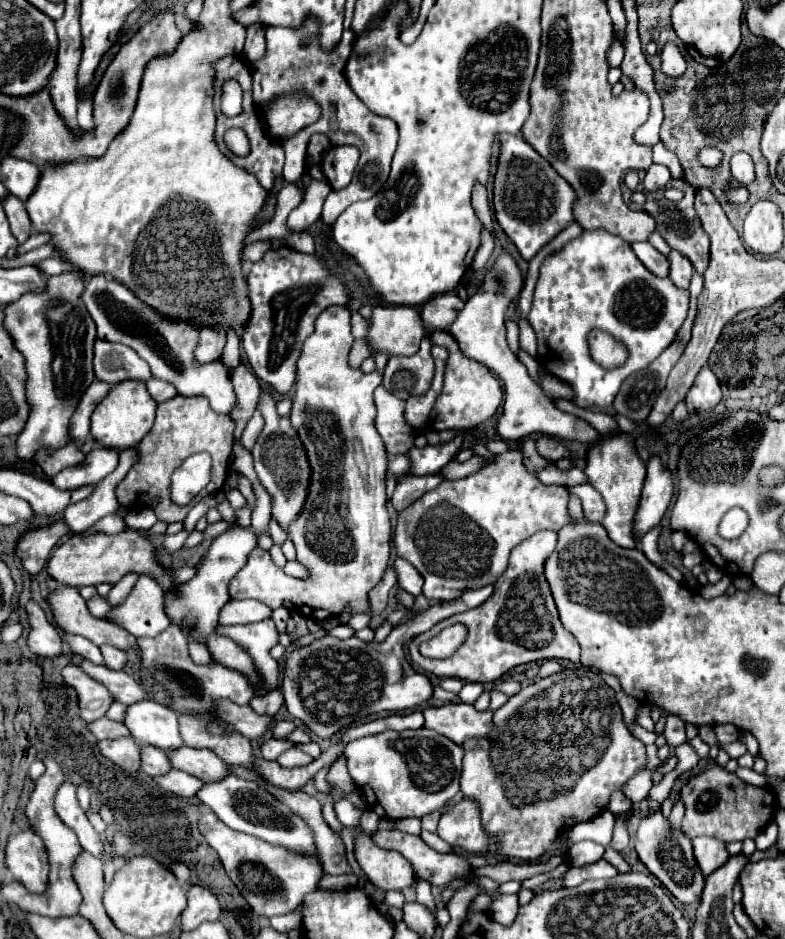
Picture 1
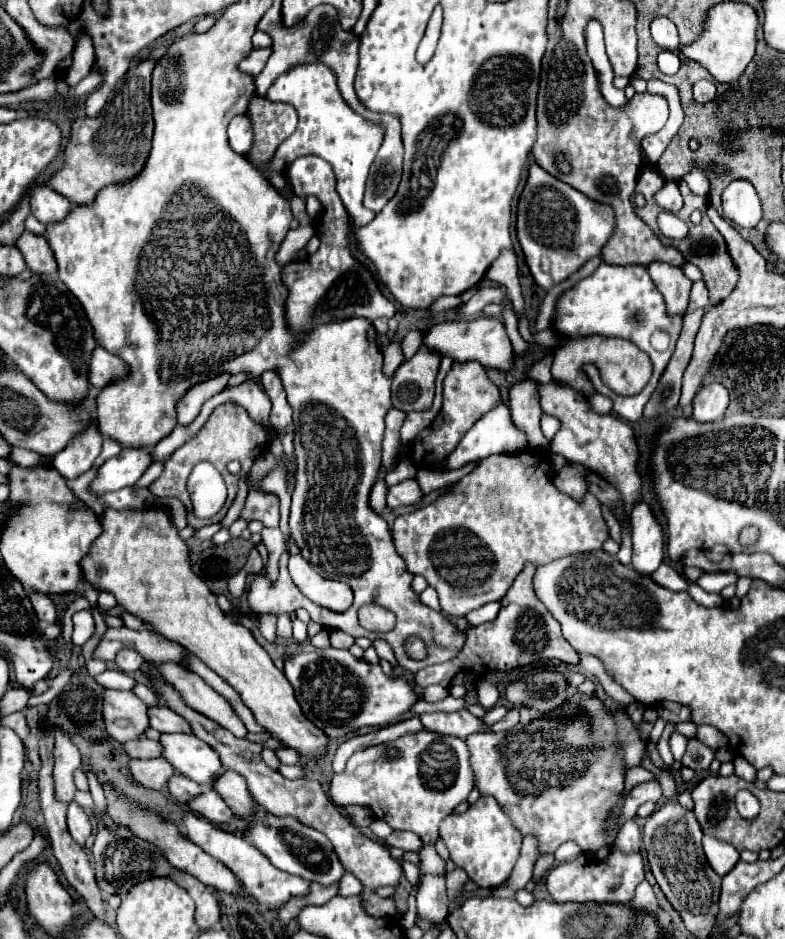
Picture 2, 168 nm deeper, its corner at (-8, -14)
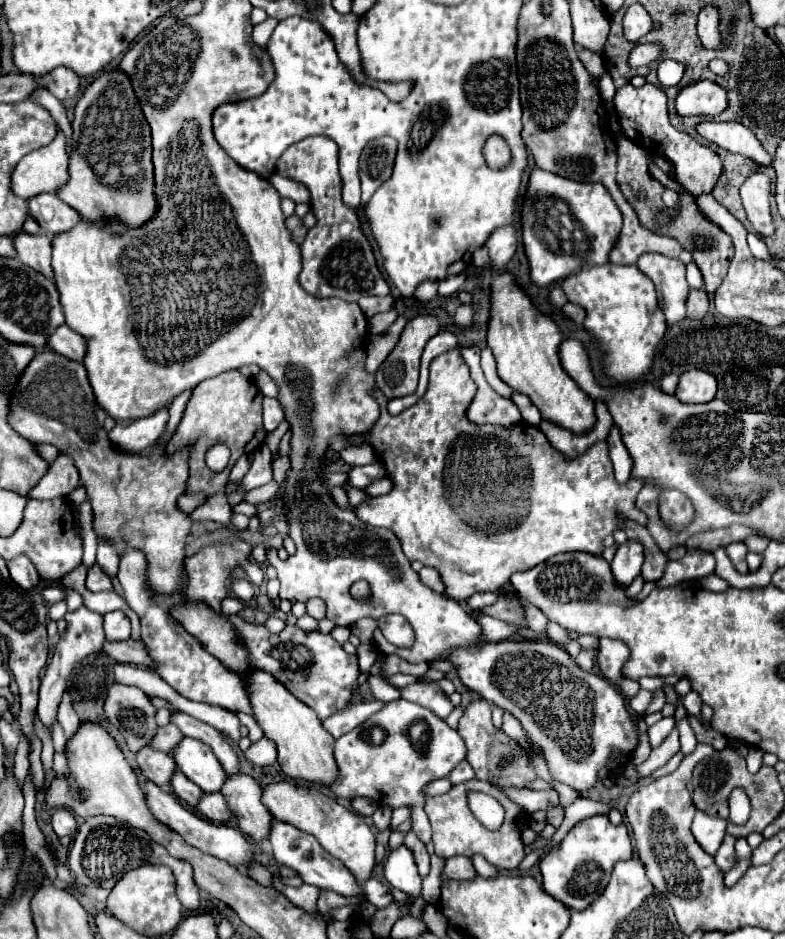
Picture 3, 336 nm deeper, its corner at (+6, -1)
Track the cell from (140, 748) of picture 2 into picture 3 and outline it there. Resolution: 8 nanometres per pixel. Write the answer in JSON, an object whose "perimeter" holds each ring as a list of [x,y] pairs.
{"perimeter":[[[168,724],[168,726],[158,728],[156,736],[150,742],[150,748],[160,750],[160,752],[166,752],[166,754],[172,754],[174,748],[180,744],[182,738],[184,738],[184,734],[180,734],[178,726],[176,724]]]}

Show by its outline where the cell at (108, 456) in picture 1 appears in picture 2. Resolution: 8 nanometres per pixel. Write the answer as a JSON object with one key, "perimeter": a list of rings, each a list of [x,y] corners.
{"perimeter":[[[122,447],[120,455],[108,459],[100,469],[96,479],[90,485],[90,491],[96,495],[118,491],[134,485],[150,465],[150,449],[126,449]]]}

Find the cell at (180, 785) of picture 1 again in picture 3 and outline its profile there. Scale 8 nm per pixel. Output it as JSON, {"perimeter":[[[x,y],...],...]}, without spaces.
{"perimeter":[[[204,794],[204,798],[198,802],[196,810],[210,822],[232,822],[234,820],[222,794]]]}

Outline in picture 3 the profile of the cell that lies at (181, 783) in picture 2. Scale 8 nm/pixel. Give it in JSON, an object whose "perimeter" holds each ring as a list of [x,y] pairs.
{"perimeter":[[[176,772],[174,778],[172,778],[172,788],[176,792],[176,796],[180,800],[184,800],[188,806],[196,806],[196,802],[204,796],[204,792],[192,782],[188,780],[182,772]]]}

